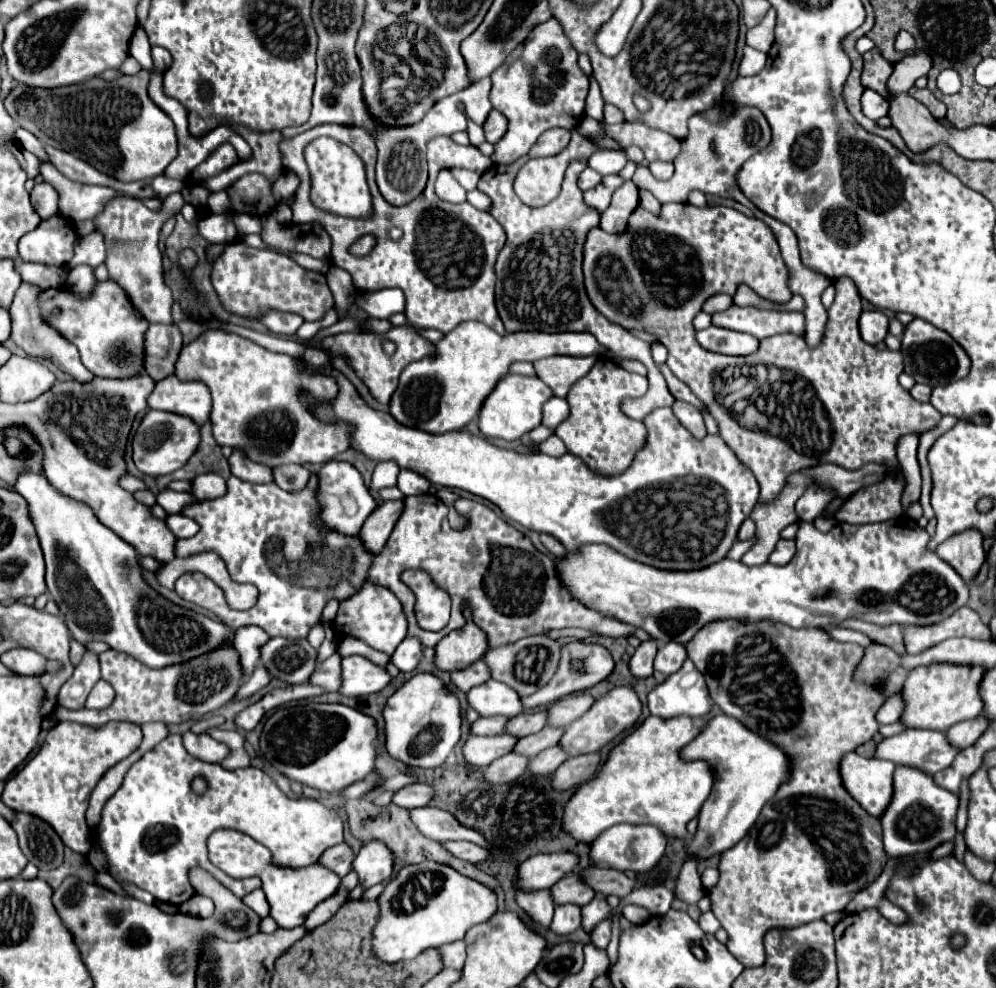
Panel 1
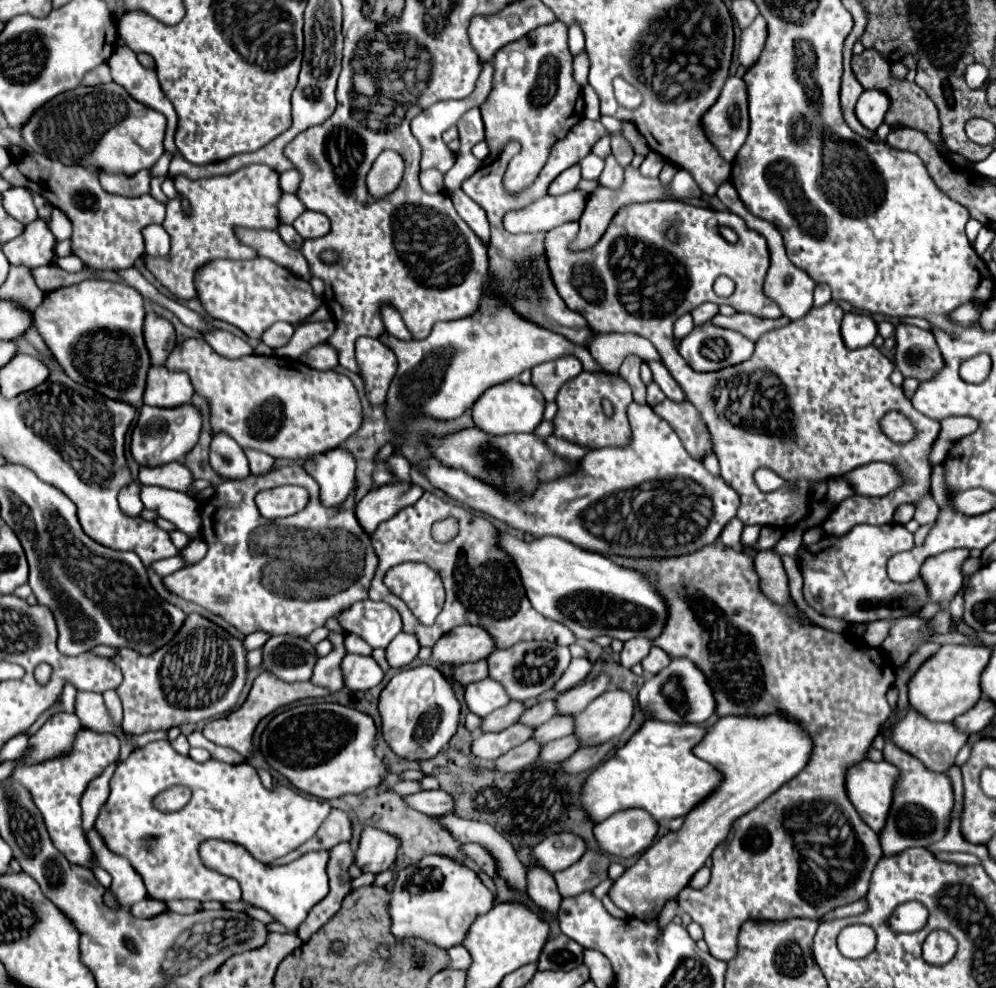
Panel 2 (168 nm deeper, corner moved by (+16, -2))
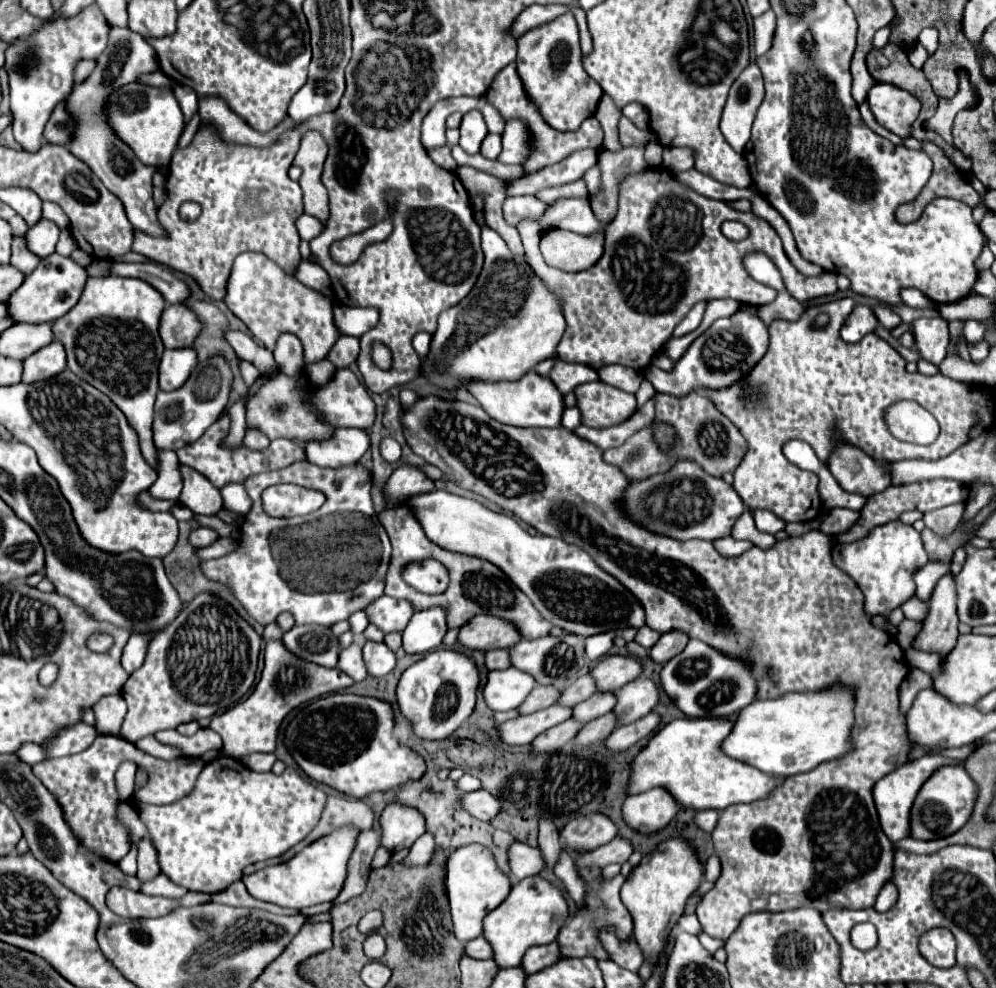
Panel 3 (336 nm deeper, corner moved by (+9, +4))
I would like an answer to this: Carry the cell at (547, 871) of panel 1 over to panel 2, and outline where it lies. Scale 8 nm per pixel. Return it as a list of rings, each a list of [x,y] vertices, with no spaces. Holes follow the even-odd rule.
[[[560,833],[556,837],[546,837],[542,843],[532,847],[532,863],[548,873],[556,873],[576,863],[584,851],[586,845],[580,841],[580,837]]]

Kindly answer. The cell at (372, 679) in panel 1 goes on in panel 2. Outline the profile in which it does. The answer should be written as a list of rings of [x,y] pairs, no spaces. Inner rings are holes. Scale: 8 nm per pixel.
[[[346,655],[340,663],[344,685],[350,691],[368,691],[376,687],[384,673],[378,667],[378,663],[372,657],[360,657],[360,655]]]

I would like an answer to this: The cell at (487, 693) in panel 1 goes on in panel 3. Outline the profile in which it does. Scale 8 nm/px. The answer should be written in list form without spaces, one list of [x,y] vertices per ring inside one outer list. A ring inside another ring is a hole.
[[[509,667],[505,671],[491,671],[483,689],[485,701],[493,711],[509,711],[519,707],[535,687],[533,675]]]

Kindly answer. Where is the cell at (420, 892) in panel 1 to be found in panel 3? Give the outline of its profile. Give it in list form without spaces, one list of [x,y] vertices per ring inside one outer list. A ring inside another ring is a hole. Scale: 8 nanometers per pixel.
[[[473,843],[467,847],[459,847],[449,857],[445,887],[451,903],[455,937],[461,941],[471,941],[483,933],[483,917],[505,901],[511,891],[511,881],[503,871],[499,871],[491,849]]]

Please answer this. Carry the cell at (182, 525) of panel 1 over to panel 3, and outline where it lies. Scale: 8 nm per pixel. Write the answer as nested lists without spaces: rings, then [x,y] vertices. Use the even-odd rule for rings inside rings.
[[[199,527],[191,533],[191,543],[195,543],[195,547],[209,547],[217,539],[219,539],[219,533],[211,527]]]

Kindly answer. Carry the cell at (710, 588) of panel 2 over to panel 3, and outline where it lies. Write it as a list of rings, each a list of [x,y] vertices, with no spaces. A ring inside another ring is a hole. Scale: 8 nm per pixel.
[[[429,395],[429,397],[421,397],[417,399],[411,407],[403,407],[401,409],[401,425],[403,425],[403,435],[407,445],[411,447],[413,453],[421,455],[429,465],[439,467],[449,481],[453,481],[455,485],[469,489],[477,495],[483,495],[485,499],[497,503],[501,509],[515,513],[517,517],[521,517],[521,521],[529,523],[531,527],[535,527],[539,533],[549,535],[549,537],[559,537],[569,545],[577,545],[583,551],[587,551],[591,555],[591,559],[595,559],[595,563],[609,575],[613,575],[635,599],[639,599],[641,607],[645,609],[645,623],[647,627],[659,631],[659,633],[667,633],[671,629],[683,629],[689,633],[691,639],[701,639],[703,643],[725,651],[727,655],[733,657],[751,657],[753,659],[753,673],[759,681],[759,699],[771,699],[771,697],[779,697],[783,693],[789,691],[819,691],[825,689],[833,683],[845,683],[845,685],[855,685],[855,725],[853,725],[853,751],[841,759],[833,759],[827,763],[821,763],[819,767],[815,767],[813,771],[807,773],[799,773],[799,775],[791,775],[785,777],[777,791],[771,793],[771,797],[761,799],[761,801],[753,801],[753,803],[739,803],[739,805],[731,805],[721,813],[721,819],[713,831],[713,845],[717,855],[721,857],[721,877],[717,879],[715,887],[703,895],[701,903],[697,905],[697,917],[699,923],[703,927],[703,931],[715,939],[723,939],[727,941],[729,935],[739,927],[739,921],[747,915],[747,913],[755,913],[755,911],[789,911],[789,909],[799,909],[799,907],[813,907],[819,909],[821,913],[829,911],[829,909],[865,909],[865,907],[873,907],[875,899],[881,891],[881,887],[885,883],[891,881],[893,877],[893,859],[895,859],[895,849],[893,843],[887,839],[887,835],[881,831],[879,825],[879,817],[877,817],[877,809],[875,809],[875,801],[873,801],[873,785],[887,773],[895,771],[897,767],[905,765],[909,761],[909,753],[913,749],[913,741],[907,735],[907,725],[905,725],[905,715],[899,711],[899,687],[909,671],[903,649],[899,647],[899,643],[885,633],[883,629],[875,627],[871,623],[871,615],[865,613],[863,609],[863,593],[857,587],[857,583],[843,573],[839,567],[835,567],[833,559],[831,559],[831,543],[833,539],[821,531],[809,531],[807,535],[799,535],[799,537],[787,537],[783,541],[777,541],[773,547],[769,549],[761,549],[761,547],[751,547],[749,551],[741,553],[739,557],[721,557],[713,543],[709,541],[677,541],[677,539],[669,539],[665,535],[659,533],[651,533],[645,527],[633,523],[633,519],[627,517],[627,513],[623,513],[623,491],[629,485],[629,479],[625,477],[625,473],[603,461],[603,451],[599,447],[595,447],[593,443],[589,443],[587,439],[577,437],[573,431],[559,427],[559,429],[521,429],[521,427],[509,427],[503,425],[495,419],[489,419],[489,415],[483,411],[483,407],[479,405],[471,405],[471,403],[463,403],[463,401],[445,401],[441,397]],[[461,437],[473,437],[469,443],[465,443],[461,447]]]

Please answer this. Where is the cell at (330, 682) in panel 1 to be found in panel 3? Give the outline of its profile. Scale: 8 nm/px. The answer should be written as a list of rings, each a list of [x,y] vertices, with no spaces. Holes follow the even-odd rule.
[[[353,643],[347,649],[341,649],[337,667],[341,671],[345,671],[347,675],[351,675],[355,681],[363,681],[363,679],[369,677],[369,671],[367,671],[367,667],[363,663],[363,657],[361,657],[361,647],[357,643]]]

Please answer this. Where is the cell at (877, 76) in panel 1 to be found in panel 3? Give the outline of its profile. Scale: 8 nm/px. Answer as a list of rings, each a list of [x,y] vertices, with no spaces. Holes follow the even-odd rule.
[[[887,43],[883,49],[873,49],[873,51],[867,55],[867,67],[869,67],[869,73],[873,75],[873,79],[877,79],[877,81],[885,81],[885,83],[893,83],[893,85],[897,85],[897,87],[909,91],[911,95],[915,95],[915,97],[921,101],[923,107],[921,107],[921,115],[919,115],[917,121],[913,123],[913,137],[919,139],[919,141],[931,141],[931,143],[935,143],[937,147],[941,147],[941,149],[945,151],[945,155],[951,159],[951,163],[953,163],[955,167],[959,167],[961,171],[969,171],[969,169],[971,169],[971,161],[969,161],[959,149],[947,145],[937,133],[933,133],[933,131],[929,131],[929,129],[925,127],[927,119],[931,119],[931,117],[935,115],[935,111],[937,111],[937,101],[939,101],[939,99],[937,99],[937,95],[933,93],[931,83],[927,81],[925,73],[923,73],[921,69],[915,69],[915,67],[909,63],[907,53],[905,53],[899,45],[895,45],[895,43]]]

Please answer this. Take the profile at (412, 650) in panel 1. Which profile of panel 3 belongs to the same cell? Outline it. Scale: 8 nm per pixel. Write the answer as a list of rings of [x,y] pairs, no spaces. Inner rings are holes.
[[[429,607],[413,613],[403,631],[403,649],[407,653],[425,653],[441,645],[447,633],[447,611],[443,607]]]

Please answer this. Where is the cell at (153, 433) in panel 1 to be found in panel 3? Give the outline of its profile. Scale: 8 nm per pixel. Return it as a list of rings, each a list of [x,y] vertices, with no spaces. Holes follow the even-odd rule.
[[[213,355],[203,363],[197,363],[187,383],[175,391],[159,391],[155,403],[153,441],[159,449],[179,449],[199,439],[209,425],[213,425],[227,407],[229,391],[233,383],[233,371],[223,355]]]

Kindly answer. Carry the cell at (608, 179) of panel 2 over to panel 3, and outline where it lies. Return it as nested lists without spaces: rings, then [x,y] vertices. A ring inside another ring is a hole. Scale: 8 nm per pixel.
[[[603,95],[601,101],[599,101],[599,107],[597,107],[597,113],[595,117],[599,119],[603,131],[605,131],[605,141],[603,145],[609,149],[609,151],[615,151],[621,147],[619,139],[617,139],[617,123],[621,119],[621,111],[619,107],[613,103],[613,99],[609,95]]]

